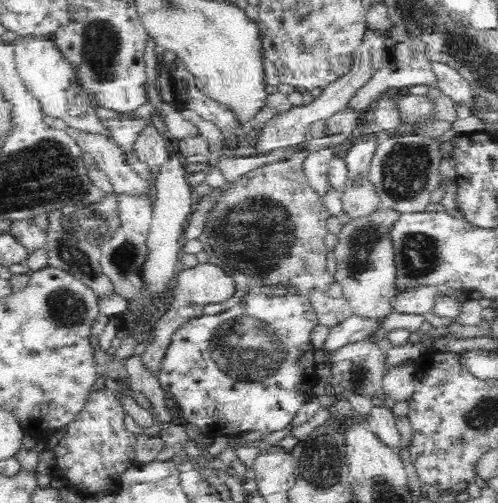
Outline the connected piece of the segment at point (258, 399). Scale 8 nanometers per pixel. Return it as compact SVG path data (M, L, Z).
M253 290L242 299L240 304L222 313L215 315L203 314L202 317L185 321L184 325L180 325L180 327L172 333L158 377L159 384L161 386L163 385L165 391L169 391L173 395L177 403L178 411L180 411L180 417L183 418L186 424L192 423L192 425L196 425L199 433L207 437L214 439L215 437L224 435L227 439L231 440L242 437L259 437L282 430L292 422L300 405L304 405L304 402L313 395L315 388L317 388L320 382L320 379L315 375L315 349L310 342L310 333L312 333L312 329L318 324L317 313L313 305L308 301L308 298L302 295L291 294L286 294L283 297L272 297Z

